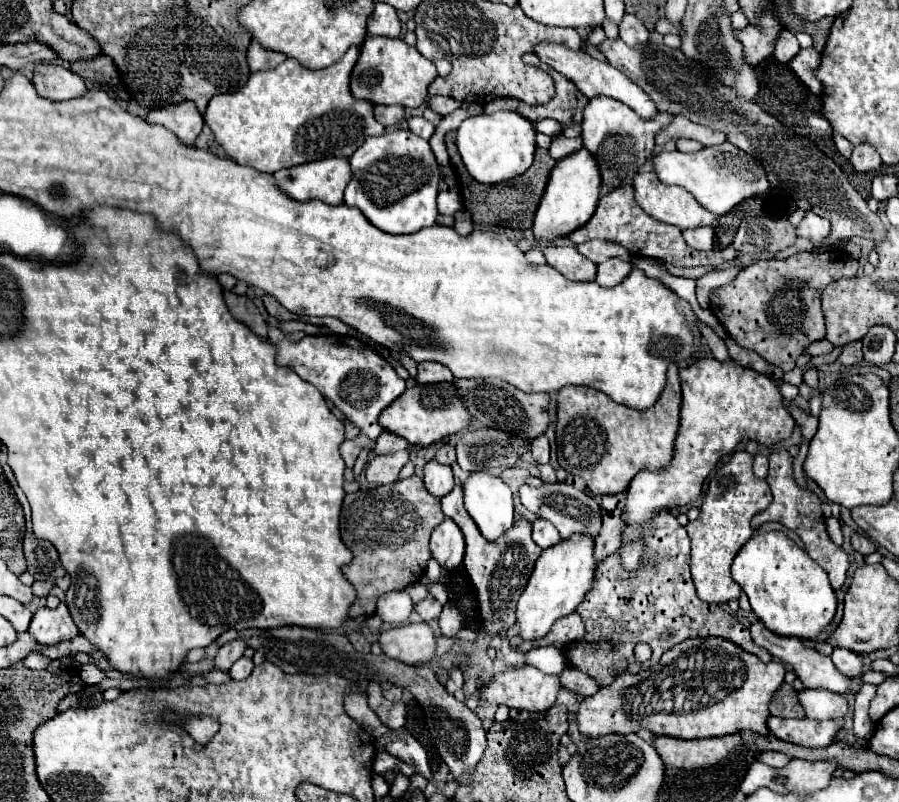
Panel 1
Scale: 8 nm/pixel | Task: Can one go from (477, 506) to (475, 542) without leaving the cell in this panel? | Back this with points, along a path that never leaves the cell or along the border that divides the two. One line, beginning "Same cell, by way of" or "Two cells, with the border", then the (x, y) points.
Two cells, with the border (462, 485), (464, 506), (472, 520), (476, 522), (480, 532), (488, 540), (494, 541), (498, 539), (513, 524)

